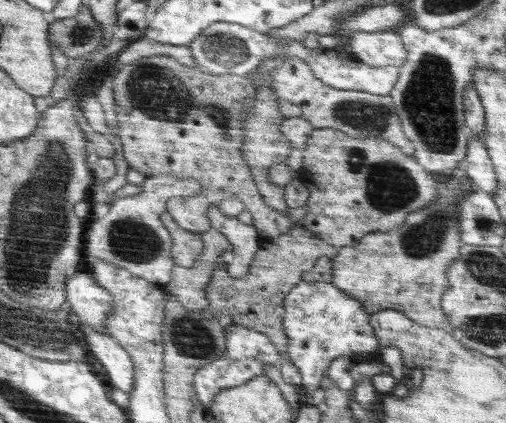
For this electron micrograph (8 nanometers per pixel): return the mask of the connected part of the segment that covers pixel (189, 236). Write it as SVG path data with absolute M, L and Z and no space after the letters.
M166 211L161 213L161 221L173 238L172 256L176 266L192 267L200 257L204 244L200 233L182 229Z

